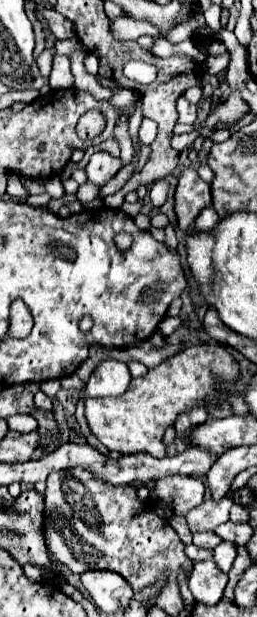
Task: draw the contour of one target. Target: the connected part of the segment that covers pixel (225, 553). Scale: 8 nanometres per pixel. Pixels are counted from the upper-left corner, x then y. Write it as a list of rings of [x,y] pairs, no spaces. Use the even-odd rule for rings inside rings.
[[[224,541],[224,543],[220,543],[220,545],[214,549],[214,561],[216,561],[216,565],[218,565],[224,573],[230,571],[234,559],[236,559],[236,545],[234,545],[234,543]]]

